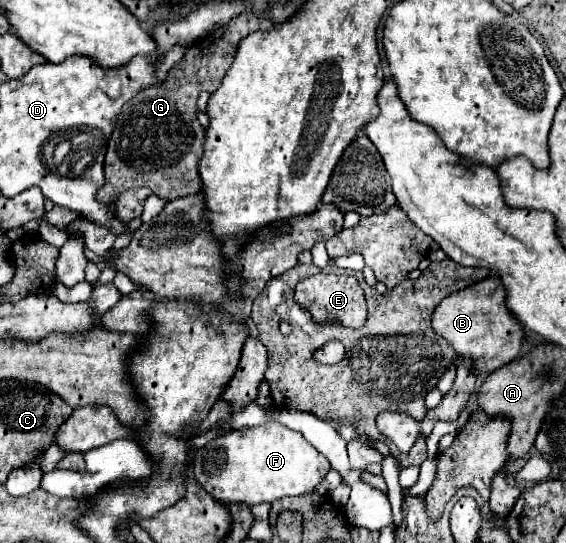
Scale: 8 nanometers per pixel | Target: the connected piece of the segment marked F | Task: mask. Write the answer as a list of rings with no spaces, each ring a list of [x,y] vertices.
[[[277,422],[227,432],[195,452],[195,480],[219,502],[273,502],[285,496],[313,492],[331,470],[329,460],[307,440]]]

